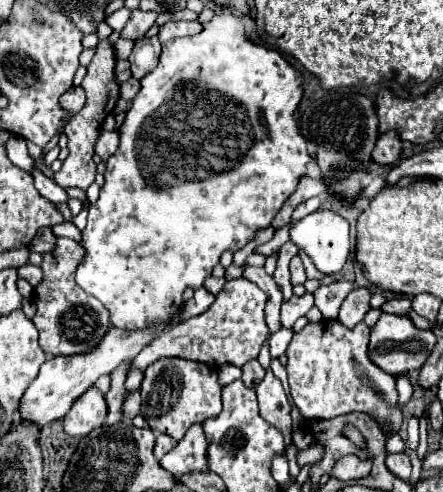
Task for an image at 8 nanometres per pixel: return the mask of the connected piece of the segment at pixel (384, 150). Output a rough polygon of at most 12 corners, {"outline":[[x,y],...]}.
{"outline":[[395,131],[379,137],[373,161],[395,165],[403,145]]}

